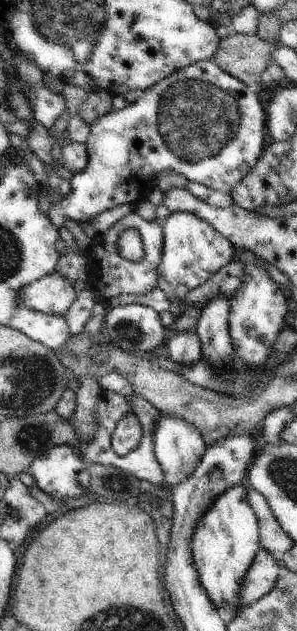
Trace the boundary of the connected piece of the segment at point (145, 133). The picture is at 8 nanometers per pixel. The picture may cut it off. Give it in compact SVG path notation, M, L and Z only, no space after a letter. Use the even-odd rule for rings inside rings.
M204 60L198 63L194 63L190 67L181 69L169 75L166 79L163 79L160 83L154 84L150 89L144 92L144 95L136 100L134 103L129 104L119 111L112 111L105 116L102 116L101 120L91 125L91 130L85 143L87 145L87 152L89 153L86 167L77 174L74 174L70 180L71 190L62 197L60 203L52 202L49 209L49 217L52 223L60 228L64 223L64 219L72 219L78 224L84 223L94 219L96 215L100 215L102 211L108 211L115 207L121 206L127 203L139 203L141 200L156 198L156 190L154 187L154 179L164 170L172 170L176 173L180 173L186 177L187 180L192 180L209 188L220 190L221 192L231 193L234 186L253 169L254 165L258 161L262 150L265 148L264 144L264 131L267 130L267 119L264 115L264 109L258 99L258 94L254 93L245 83L242 83L239 79L232 77L229 73L222 71L216 62L212 60Z

